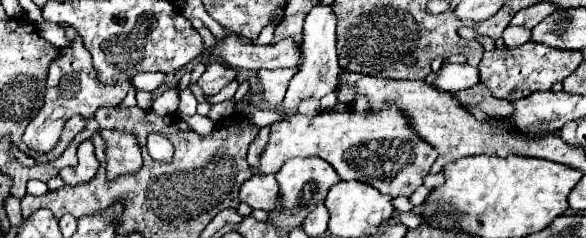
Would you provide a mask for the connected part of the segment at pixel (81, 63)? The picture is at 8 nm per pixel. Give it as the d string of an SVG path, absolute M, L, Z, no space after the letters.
M61 25L65 29L65 33L73 39L73 47L69 49L61 49L61 57L55 59L49 67L49 75L47 75L47 91L45 91L45 103L39 109L37 117L27 125L23 135L23 141L29 149L37 151L39 155L49 153L51 149L55 149L55 145L61 139L63 133L63 125L69 117L73 115L83 115L85 119L93 119L95 111L99 107L117 107L125 95L127 89L131 87L129 81L117 81L115 85L105 85L97 79L97 71L91 63L91 55L87 53L87 49L81 45L81 37L73 31L67 29L67 25Z

